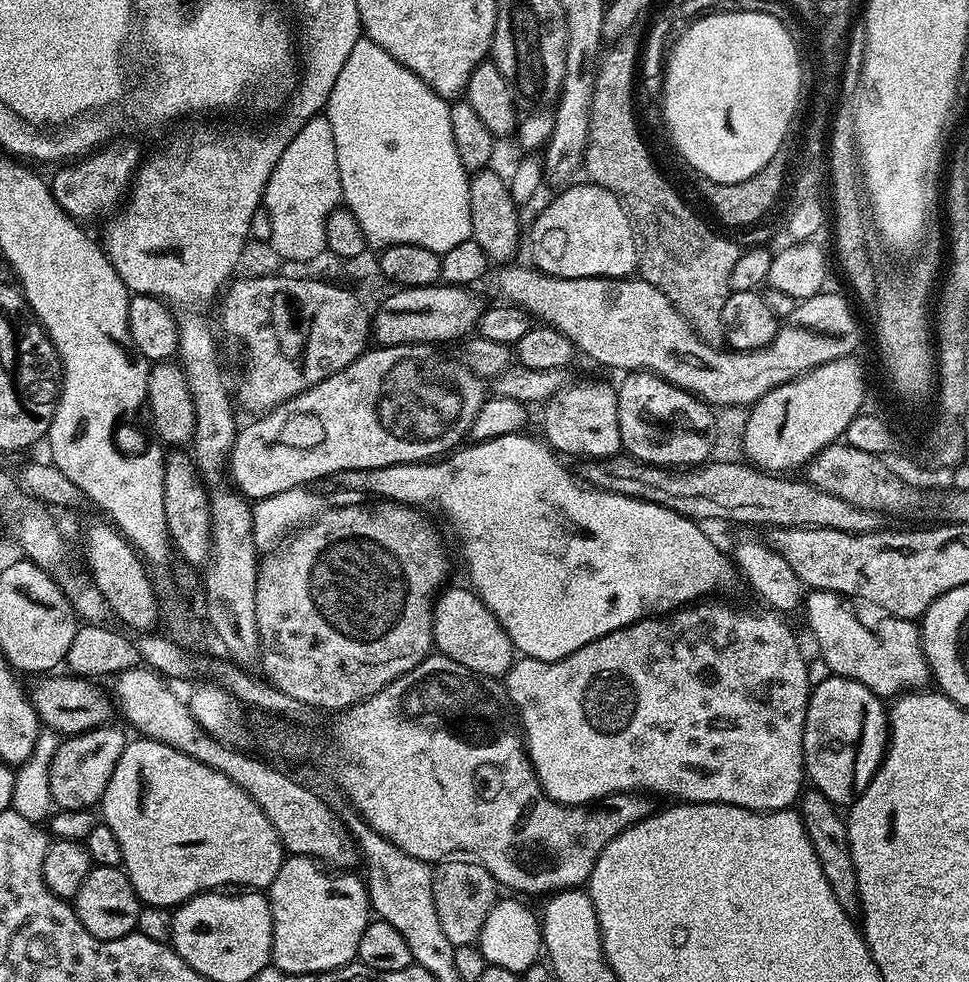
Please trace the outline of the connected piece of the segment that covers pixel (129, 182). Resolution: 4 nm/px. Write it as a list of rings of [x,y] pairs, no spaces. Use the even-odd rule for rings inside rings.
[[[105,146],[83,158],[77,159],[75,162],[69,163],[67,166],[57,167],[60,169],[53,176],[50,176],[50,187],[58,206],[62,206],[64,213],[71,216],[73,220],[85,222],[84,220],[92,220],[95,216],[105,215],[104,217],[107,217],[123,205],[134,183],[136,169],[141,163],[142,155],[140,156],[140,152],[136,148],[112,147],[116,146]]]

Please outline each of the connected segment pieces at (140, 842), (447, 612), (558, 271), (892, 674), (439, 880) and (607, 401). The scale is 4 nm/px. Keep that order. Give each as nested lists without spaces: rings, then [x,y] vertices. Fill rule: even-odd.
[[[129,739],[122,750],[98,808],[104,811],[103,823],[114,830],[114,838],[122,846],[122,867],[141,905],[172,910],[191,896],[224,890],[227,884],[237,884],[240,890],[267,890],[286,858],[286,849],[254,798],[226,774],[162,742],[135,739]]]
[[[445,587],[432,605],[432,643],[441,656],[466,666],[478,676],[503,678],[518,659],[510,634],[502,630],[498,618],[481,602],[471,587]]]
[[[591,182],[569,183],[541,210],[532,224],[532,260],[545,276],[628,278],[637,271],[636,239],[622,202]]]
[[[812,590],[802,604],[802,613],[808,619],[808,628],[820,647],[820,656],[828,663],[827,671],[845,676],[854,682],[862,682],[874,695],[881,698],[895,698],[906,692],[914,692],[929,683],[928,659],[920,641],[920,629],[911,620],[891,616],[877,604],[857,600],[851,596],[840,596],[837,592]]]
[[[445,858],[432,868],[432,889],[434,910],[438,910],[438,922],[442,922],[446,938],[450,938],[454,946],[476,944],[486,914],[490,914],[498,899],[498,885],[490,870],[475,858]]]
[[[571,384],[554,393],[543,405],[542,436],[548,447],[565,457],[584,456],[588,460],[621,455],[616,388],[608,384]]]

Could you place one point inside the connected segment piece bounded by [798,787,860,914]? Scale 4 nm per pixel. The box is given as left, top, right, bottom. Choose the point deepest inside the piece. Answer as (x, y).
(828, 832)

